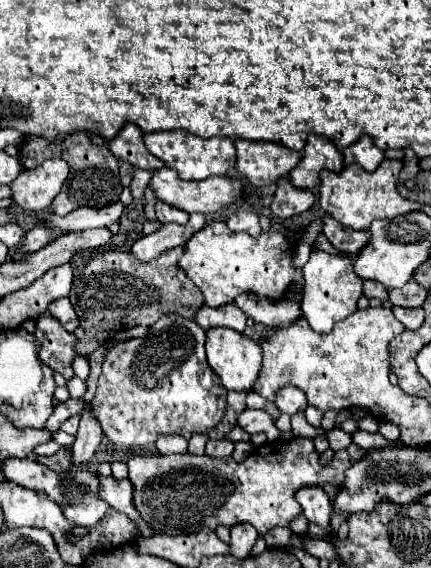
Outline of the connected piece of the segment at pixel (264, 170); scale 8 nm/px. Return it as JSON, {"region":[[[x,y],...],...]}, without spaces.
{"region":[[[234,140],[238,162],[238,172],[254,186],[266,186],[278,180],[278,176],[288,176],[290,170],[302,160],[302,152],[284,148],[274,142],[262,140]]]}

